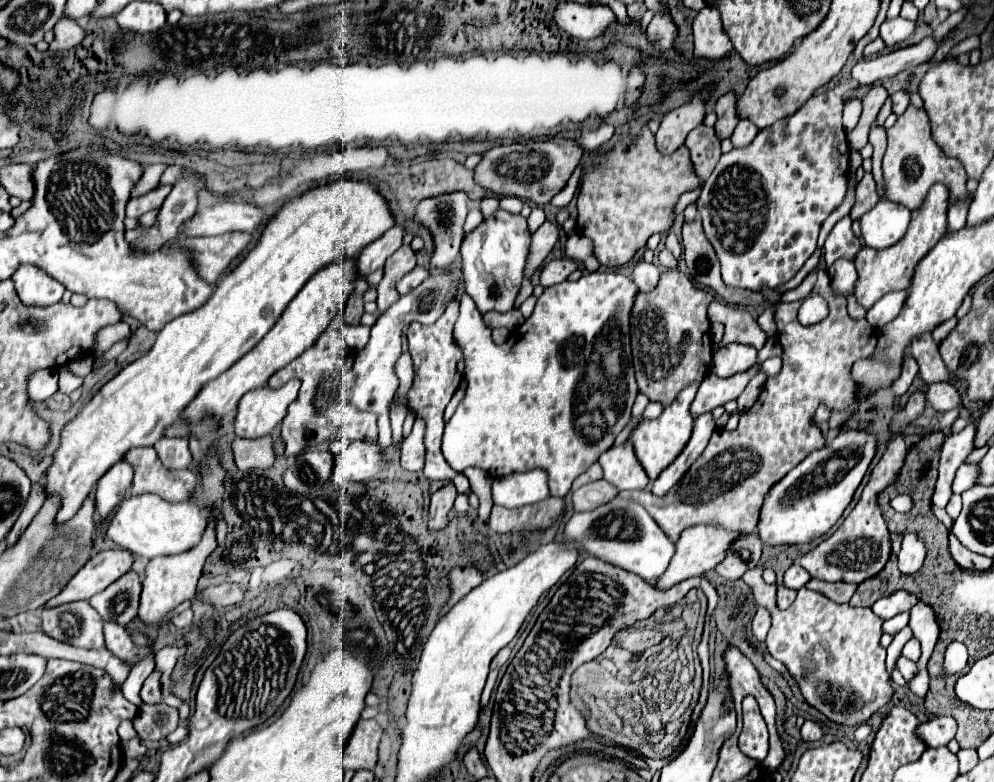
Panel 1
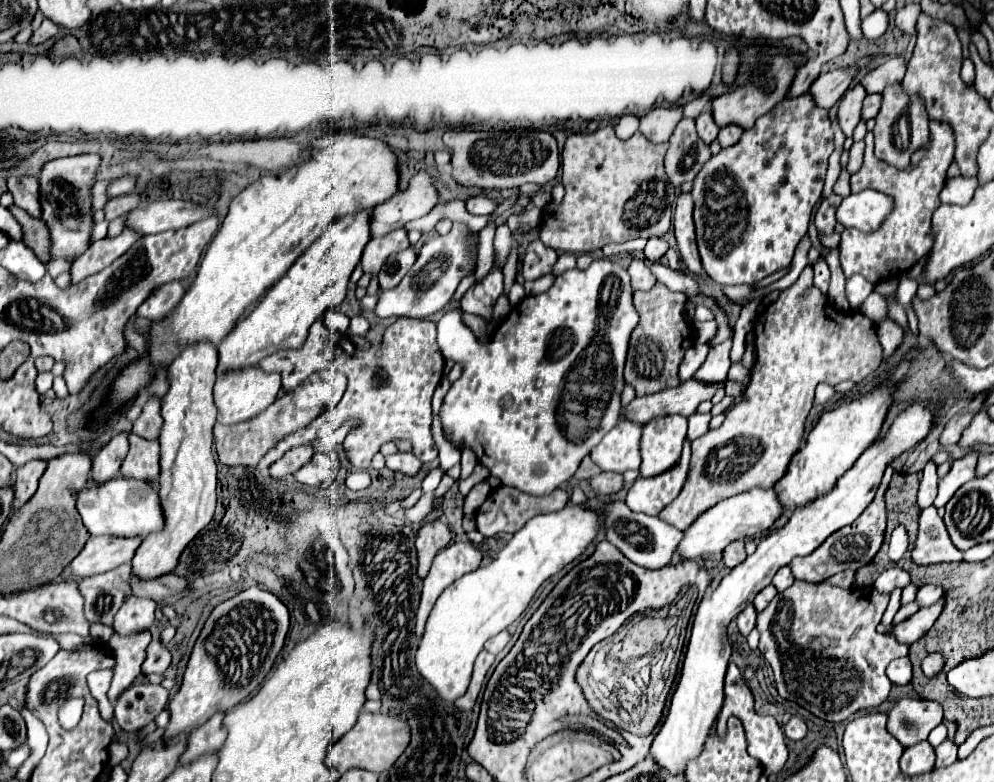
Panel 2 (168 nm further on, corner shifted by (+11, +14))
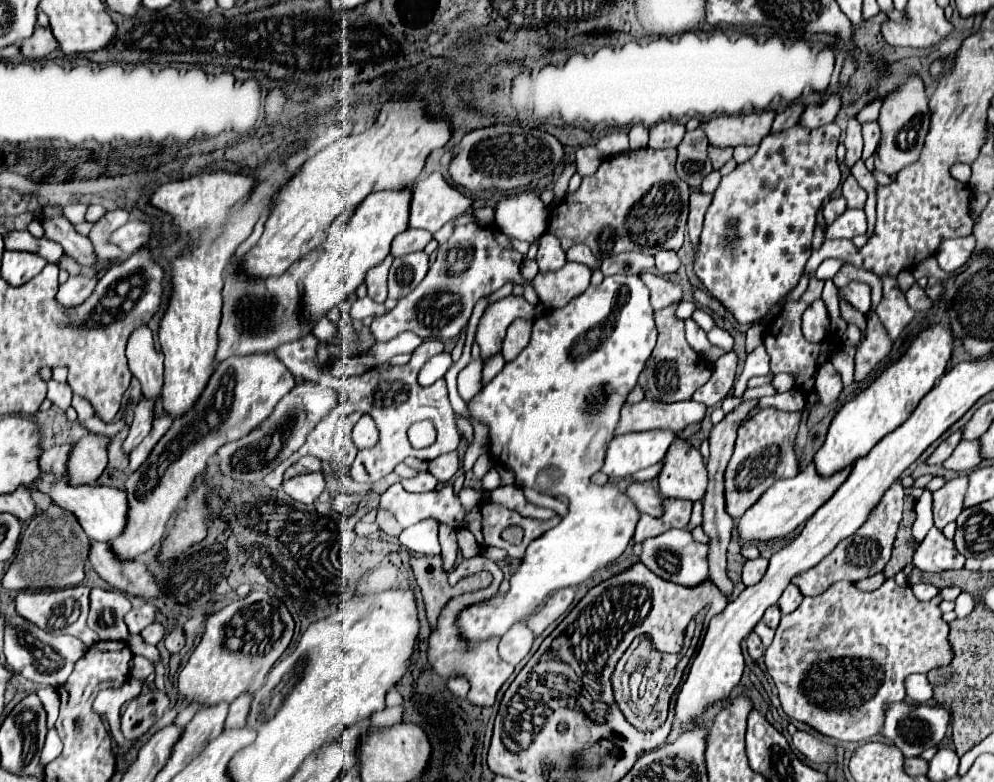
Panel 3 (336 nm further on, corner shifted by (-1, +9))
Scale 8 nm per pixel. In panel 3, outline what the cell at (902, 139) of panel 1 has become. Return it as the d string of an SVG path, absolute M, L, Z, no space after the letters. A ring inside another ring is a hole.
M909 75L897 89L893 89L879 115L879 125L881 125L881 141L875 153L875 169L883 171L887 175L895 175L903 167L915 163L921 155L925 135L929 131L929 97L925 93L925 83L919 75Z

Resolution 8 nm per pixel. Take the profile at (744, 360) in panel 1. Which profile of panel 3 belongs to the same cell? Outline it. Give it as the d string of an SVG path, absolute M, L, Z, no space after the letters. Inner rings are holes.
M729 351L729 353L721 355L713 363L711 379L693 395L693 399L699 401L699 403L705 403L707 407L713 407L713 405L721 403L733 387L735 369L737 369L737 353Z

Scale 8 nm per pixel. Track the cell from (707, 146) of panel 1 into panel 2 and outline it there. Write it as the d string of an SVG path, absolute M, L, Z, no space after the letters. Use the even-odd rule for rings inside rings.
M683 118L677 124L669 144L671 146L665 156L665 170L675 186L693 180L699 174L701 166L711 158L709 146L701 142L701 138L695 132L693 118Z

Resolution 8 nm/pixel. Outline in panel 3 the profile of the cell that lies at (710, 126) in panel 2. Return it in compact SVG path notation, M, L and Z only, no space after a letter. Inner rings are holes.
M709 145L709 157L711 157L711 163L715 169L719 169L725 161L729 161L733 155L733 147L715 147L715 145Z

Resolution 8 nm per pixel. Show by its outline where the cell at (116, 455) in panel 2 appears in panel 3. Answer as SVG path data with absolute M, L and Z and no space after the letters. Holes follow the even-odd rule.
M141 399L135 405L135 419L133 419L129 435L123 443L123 453L125 455L129 455L145 439L145 435L151 431L151 419L153 419L151 411L153 411L153 401L149 401L149 399Z

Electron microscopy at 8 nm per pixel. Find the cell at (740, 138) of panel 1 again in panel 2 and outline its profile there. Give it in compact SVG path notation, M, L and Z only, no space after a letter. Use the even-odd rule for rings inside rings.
M725 126L725 128L721 128L721 132L719 132L721 148L733 146L741 138L741 134L743 134L743 130L739 126Z

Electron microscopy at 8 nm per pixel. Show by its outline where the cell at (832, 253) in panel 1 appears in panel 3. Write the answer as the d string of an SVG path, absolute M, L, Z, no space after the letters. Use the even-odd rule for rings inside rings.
M835 197L835 199L831 199L831 201L825 205L825 209L823 209L823 217L825 217L827 223L833 223L845 209L847 209L845 199L843 199L843 197Z

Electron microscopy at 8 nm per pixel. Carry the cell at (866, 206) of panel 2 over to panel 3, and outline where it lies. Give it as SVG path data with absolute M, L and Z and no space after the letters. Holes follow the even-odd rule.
M847 209L837 221L827 225L827 239L853 239L855 235L867 233L867 215L863 209Z

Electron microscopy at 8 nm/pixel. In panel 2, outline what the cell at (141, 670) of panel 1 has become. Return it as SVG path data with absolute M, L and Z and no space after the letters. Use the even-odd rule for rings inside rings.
M129 596L119 608L119 612L115 614L115 624L113 624L115 632L131 634L137 630L151 628L153 618L155 618L155 608L157 604L149 598Z

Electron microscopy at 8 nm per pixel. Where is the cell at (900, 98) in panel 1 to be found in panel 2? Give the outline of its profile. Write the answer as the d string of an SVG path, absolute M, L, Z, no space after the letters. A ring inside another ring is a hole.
M869 94L865 96L863 100L863 108L861 108L861 120L871 120L877 116L879 112L879 106L881 106L881 94Z

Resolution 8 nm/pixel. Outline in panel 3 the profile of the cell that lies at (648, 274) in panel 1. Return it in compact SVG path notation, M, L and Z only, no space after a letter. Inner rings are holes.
M645 271L639 275L647 287L651 289L651 305L655 309L661 309L661 307L667 307L669 303L673 301L681 301L681 287L677 283L671 283L651 271Z

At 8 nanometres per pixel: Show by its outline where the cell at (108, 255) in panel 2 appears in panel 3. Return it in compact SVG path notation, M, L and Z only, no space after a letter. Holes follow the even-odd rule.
M83 269L83 273L69 277L57 293L57 301L63 307L77 307L81 305L85 299L89 299L89 295L93 293L95 285L97 285L97 271L95 269Z

